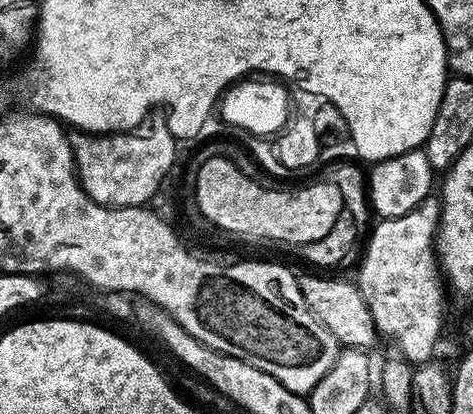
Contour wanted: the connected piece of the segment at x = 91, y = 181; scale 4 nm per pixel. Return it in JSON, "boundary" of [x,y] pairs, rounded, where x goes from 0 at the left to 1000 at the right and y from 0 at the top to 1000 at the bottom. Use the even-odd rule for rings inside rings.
{"boundary":[[[309,295],[290,314],[271,319],[197,319],[159,316],[148,329],[148,353],[156,362],[156,408],[165,415],[165,435],[173,457],[203,488],[230,502],[298,502],[315,495],[332,454],[353,432],[359,403],[368,396],[368,348],[372,331],[359,321],[349,297],[317,300]]]}

